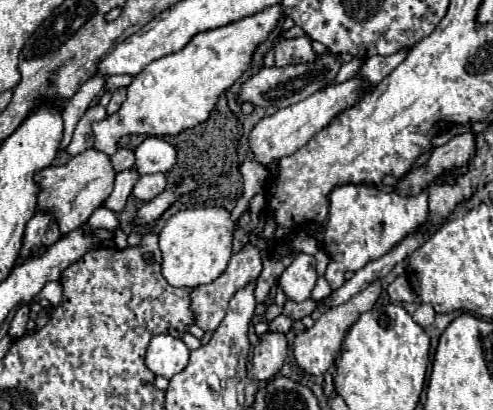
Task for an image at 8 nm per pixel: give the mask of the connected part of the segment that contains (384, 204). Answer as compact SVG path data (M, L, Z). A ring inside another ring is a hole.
M345 184L331 192L329 218L325 226L323 248L329 254L329 266L325 278L335 290L345 282L345 270L359 270L389 252L403 236L415 232L423 220L427 220L427 190L415 196L401 196L397 192L383 192L375 186Z

